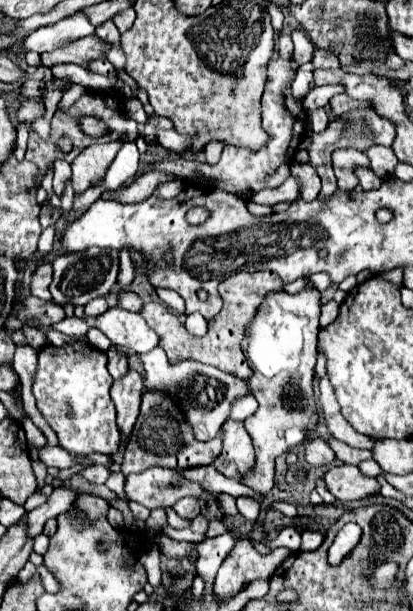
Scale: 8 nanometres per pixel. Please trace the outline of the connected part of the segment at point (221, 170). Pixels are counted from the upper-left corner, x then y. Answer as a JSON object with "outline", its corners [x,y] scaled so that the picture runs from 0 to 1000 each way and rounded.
{"outline":[[[668,95],[649,101],[649,134],[634,157],[634,209],[654,226],[642,239],[625,245],[591,239],[547,239],[523,272],[426,259],[426,262],[392,262],[373,268],[373,275],[416,282],[431,288],[431,295],[450,298],[470,291],[470,282],[489,282],[499,291],[518,291],[528,308],[552,314],[625,314],[639,308],[673,308],[702,288],[707,252],[722,245],[741,219],[741,183],[731,173],[731,160],[717,160],[707,154],[707,131],[717,124],[717,115],[722,105],[712,98]]]}

